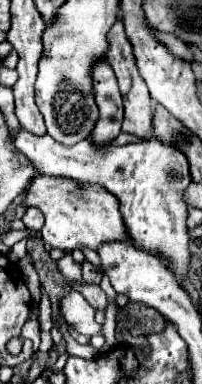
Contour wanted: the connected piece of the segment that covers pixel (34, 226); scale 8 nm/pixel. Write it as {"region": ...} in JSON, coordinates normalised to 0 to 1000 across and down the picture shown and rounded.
{"region":[[[149,539],[149,544],[129,544],[129,555],[119,555],[109,576],[119,576],[129,596],[198,602],[198,596],[208,596],[208,586],[218,586],[218,560],[208,560],[208,549],[198,549],[198,544]]]}

